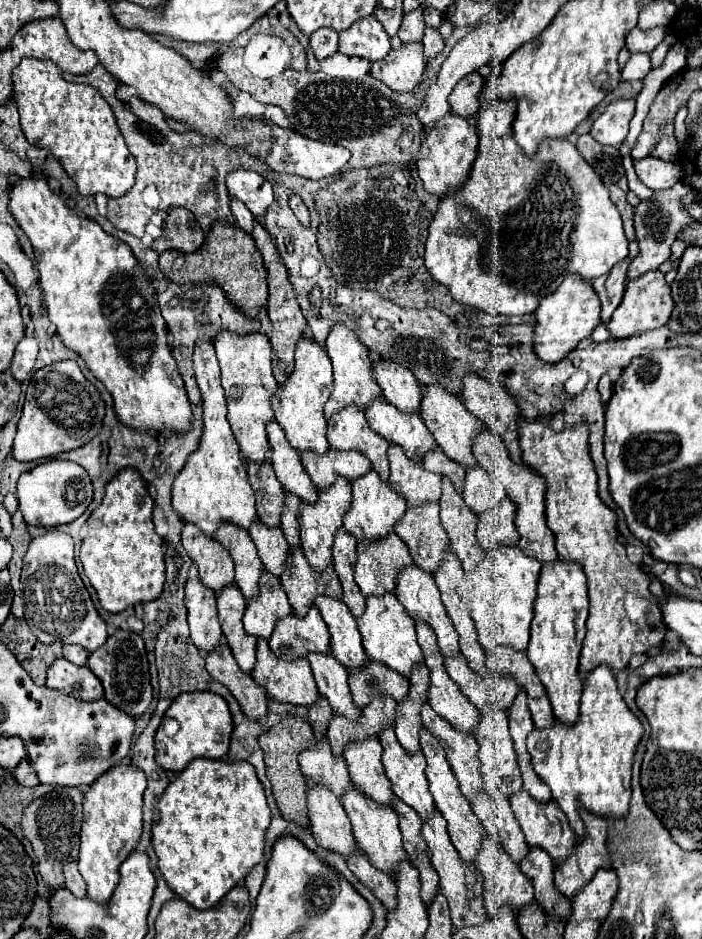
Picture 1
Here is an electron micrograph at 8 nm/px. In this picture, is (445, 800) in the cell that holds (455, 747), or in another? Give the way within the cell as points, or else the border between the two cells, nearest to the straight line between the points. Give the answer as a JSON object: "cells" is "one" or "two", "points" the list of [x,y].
{"cells":"two","points":[[423,726],[428,728],[428,731],[438,739],[440,745],[446,750],[446,759],[450,763],[456,779],[459,781],[460,791],[471,802]]}

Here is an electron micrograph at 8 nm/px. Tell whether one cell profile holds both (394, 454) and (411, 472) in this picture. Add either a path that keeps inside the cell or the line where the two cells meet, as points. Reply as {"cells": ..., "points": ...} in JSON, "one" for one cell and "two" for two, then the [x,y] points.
{"cells":"one","points":[[404,463]]}

